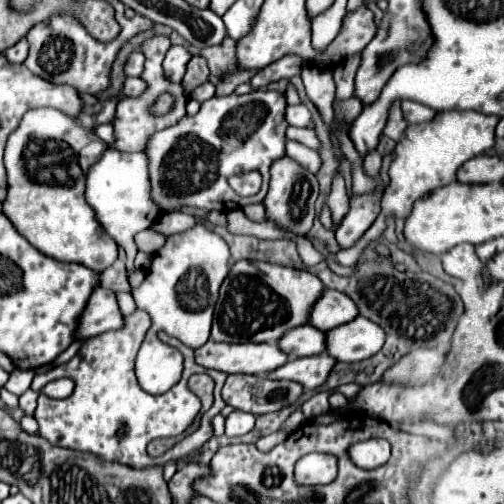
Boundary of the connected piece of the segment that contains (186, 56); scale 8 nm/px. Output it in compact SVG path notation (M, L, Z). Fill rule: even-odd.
M172 45L164 59L166 77L170 77L170 81L182 81L190 59L192 59L192 53L184 45Z

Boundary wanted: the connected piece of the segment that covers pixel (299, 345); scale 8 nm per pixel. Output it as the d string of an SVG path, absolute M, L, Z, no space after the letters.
M300 325L298 329L290 329L288 333L284 333L278 341L278 347L290 359L296 359L296 357L308 357L308 355L324 353L326 341L324 341L322 331L314 329L312 325Z

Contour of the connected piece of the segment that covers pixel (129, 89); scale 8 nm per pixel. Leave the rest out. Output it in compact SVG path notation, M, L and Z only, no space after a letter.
M126 77L124 85L122 85L122 93L132 95L132 97L142 93L142 89L146 89L146 83L142 79L138 79L138 77Z

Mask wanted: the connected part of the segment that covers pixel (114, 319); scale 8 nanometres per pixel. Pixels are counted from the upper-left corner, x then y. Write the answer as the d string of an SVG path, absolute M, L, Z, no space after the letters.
M94 287L88 305L84 307L80 319L78 319L78 329L74 335L74 341L84 341L90 337L96 337L104 331L110 329L120 329L122 327L122 313L118 309L116 297L112 291L104 287Z

